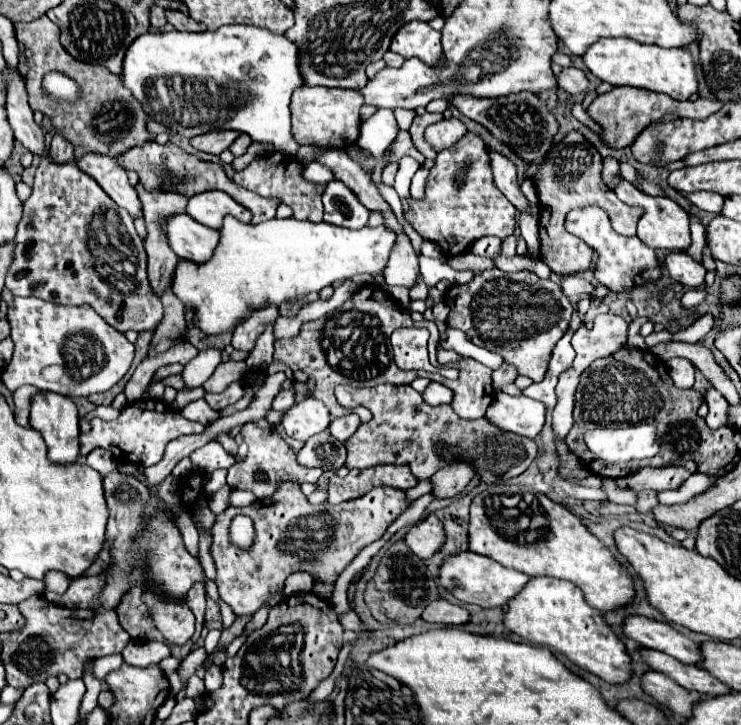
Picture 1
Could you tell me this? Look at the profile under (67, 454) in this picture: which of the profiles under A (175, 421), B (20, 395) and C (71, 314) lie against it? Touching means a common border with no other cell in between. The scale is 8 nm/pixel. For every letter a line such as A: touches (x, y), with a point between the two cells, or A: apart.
A: touches (78, 446)
B: touches (29, 407)
C: touches (57, 392)

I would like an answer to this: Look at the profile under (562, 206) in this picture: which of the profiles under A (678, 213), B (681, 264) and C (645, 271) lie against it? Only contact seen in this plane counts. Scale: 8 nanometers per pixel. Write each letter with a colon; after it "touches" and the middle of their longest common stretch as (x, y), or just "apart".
A: touches (630, 205)
B: apart
C: touches (582, 239)

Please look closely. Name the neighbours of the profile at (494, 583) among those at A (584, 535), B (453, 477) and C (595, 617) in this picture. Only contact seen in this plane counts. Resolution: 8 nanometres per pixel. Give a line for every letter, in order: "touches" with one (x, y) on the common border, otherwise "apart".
A: touches (500, 563)
B: apart
C: touches (518, 592)

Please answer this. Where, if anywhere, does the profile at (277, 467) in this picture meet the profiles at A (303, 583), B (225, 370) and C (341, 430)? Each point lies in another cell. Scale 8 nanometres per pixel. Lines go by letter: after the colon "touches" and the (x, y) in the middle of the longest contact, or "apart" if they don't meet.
A: apart
B: apart
C: apart

